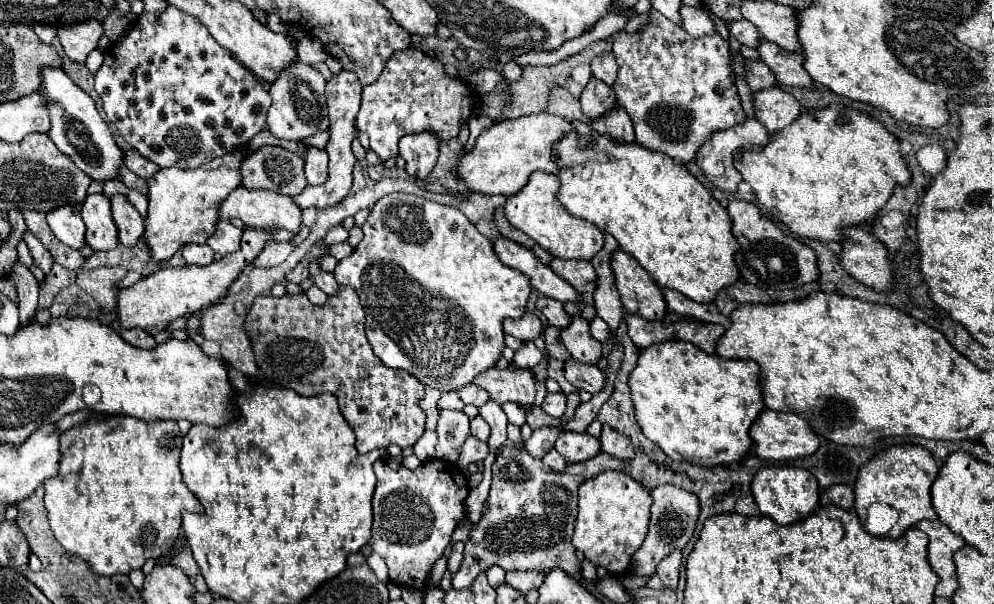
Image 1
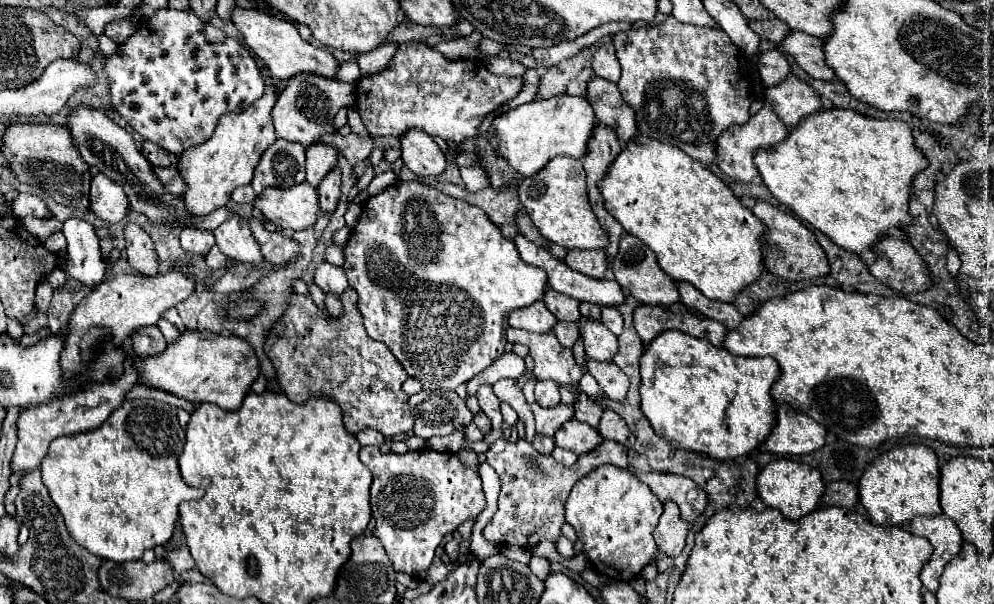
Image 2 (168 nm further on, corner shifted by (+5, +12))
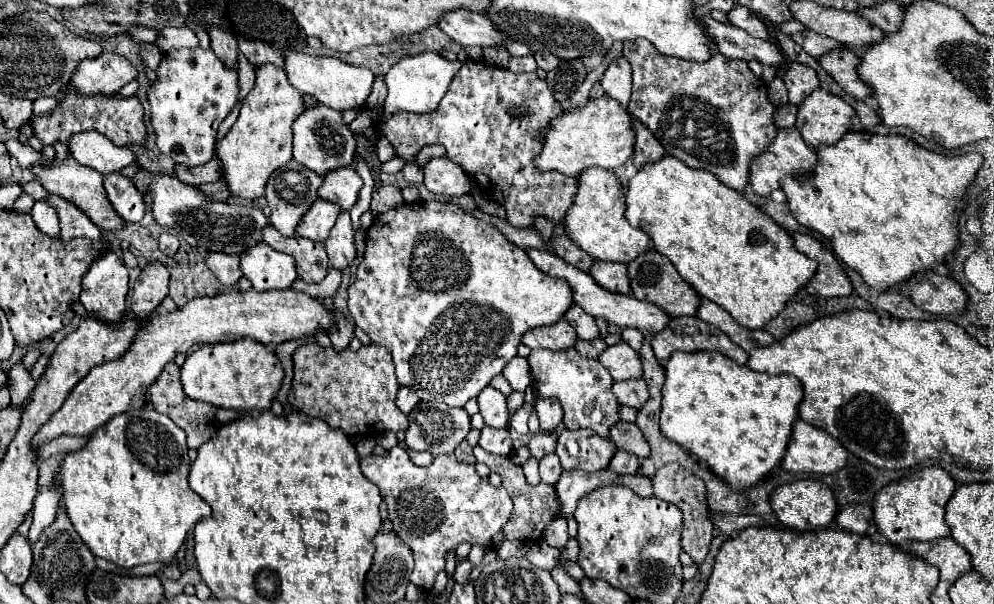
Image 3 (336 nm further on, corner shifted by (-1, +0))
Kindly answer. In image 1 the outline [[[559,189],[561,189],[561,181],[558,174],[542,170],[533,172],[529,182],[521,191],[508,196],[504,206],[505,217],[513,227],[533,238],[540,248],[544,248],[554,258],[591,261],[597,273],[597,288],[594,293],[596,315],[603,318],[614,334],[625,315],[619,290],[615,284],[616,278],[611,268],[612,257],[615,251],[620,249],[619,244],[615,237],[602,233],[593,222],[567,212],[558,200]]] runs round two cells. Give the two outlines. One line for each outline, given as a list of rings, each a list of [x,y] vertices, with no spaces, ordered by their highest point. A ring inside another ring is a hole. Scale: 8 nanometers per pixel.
[[[542,170],[533,172],[521,191],[508,196],[504,206],[505,217],[513,227],[533,238],[554,258],[591,261],[603,249],[604,233],[593,222],[567,212],[558,200],[559,189],[561,181],[558,174]]]
[[[604,233],[604,238],[603,249],[591,259],[591,264],[595,269],[595,273],[597,273],[594,307],[596,308],[596,315],[603,318],[614,334],[625,315],[619,290],[615,284],[616,278],[611,268],[612,257],[620,247],[615,237],[611,236],[611,234]]]

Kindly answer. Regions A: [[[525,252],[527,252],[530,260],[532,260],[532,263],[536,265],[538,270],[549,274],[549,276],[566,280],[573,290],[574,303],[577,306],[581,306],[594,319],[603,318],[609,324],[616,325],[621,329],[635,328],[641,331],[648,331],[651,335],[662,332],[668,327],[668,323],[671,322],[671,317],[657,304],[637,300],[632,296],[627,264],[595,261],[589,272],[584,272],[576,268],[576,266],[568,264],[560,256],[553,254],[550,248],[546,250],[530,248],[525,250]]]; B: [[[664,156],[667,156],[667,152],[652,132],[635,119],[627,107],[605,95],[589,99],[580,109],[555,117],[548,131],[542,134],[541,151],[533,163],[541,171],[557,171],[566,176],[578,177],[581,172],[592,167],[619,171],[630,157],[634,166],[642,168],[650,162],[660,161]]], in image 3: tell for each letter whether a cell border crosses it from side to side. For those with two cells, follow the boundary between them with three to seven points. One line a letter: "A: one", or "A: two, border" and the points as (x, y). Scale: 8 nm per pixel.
A: two, border (589, 272), (600, 285), (608, 290), (618, 293), (630, 293)
B: two, border (635, 119), (632, 123), (635, 139), (631, 157)

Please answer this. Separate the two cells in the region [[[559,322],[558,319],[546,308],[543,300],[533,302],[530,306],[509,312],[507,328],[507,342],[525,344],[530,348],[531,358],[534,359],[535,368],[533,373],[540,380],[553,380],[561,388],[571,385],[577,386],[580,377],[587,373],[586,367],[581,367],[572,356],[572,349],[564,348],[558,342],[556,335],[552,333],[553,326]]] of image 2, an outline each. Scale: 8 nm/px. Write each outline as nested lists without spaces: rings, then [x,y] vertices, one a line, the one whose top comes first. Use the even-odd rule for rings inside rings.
[[[543,300],[533,302],[530,306],[509,312],[509,327],[526,330],[528,332],[546,333],[553,330],[559,322],[546,308]]]
[[[514,327],[507,328],[507,342],[525,344],[534,359],[533,373],[540,380],[553,380],[561,388],[577,386],[580,377],[587,373],[572,356],[572,349],[564,348],[552,332],[528,332]]]

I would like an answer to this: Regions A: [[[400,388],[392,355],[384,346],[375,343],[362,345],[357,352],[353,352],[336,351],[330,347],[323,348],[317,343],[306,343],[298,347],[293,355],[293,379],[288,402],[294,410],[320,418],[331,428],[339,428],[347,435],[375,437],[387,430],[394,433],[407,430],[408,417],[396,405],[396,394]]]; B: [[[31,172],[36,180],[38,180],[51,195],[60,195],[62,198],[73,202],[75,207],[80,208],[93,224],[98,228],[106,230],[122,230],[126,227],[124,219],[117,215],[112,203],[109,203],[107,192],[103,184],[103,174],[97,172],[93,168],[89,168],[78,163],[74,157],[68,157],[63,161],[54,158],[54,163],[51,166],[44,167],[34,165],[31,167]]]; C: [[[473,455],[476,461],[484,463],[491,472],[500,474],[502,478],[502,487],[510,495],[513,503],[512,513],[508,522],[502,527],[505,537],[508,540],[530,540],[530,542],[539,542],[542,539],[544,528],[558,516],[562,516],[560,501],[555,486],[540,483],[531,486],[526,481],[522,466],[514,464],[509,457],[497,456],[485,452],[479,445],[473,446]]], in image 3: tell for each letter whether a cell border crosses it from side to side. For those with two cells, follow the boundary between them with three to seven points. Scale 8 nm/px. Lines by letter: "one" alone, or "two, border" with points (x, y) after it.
A: one
B: one
C: one

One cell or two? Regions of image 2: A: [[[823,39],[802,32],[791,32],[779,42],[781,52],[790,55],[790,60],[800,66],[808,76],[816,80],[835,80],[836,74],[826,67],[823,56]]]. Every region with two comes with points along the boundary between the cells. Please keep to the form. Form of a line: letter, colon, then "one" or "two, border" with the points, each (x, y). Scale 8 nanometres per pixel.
A: one

